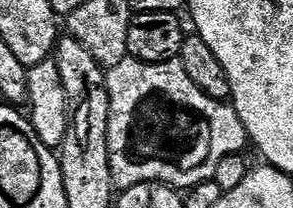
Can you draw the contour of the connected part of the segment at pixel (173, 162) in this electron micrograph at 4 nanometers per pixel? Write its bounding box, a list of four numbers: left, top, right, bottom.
[105,58,247,191]

